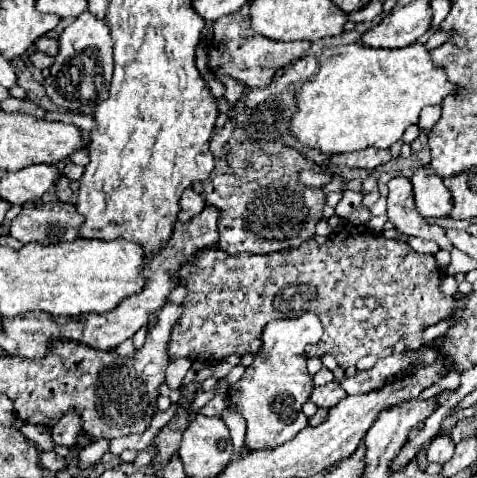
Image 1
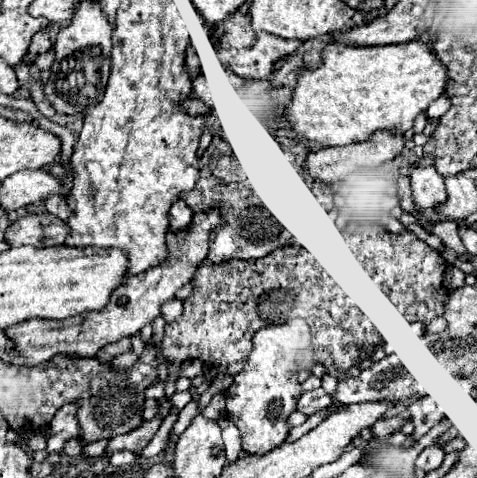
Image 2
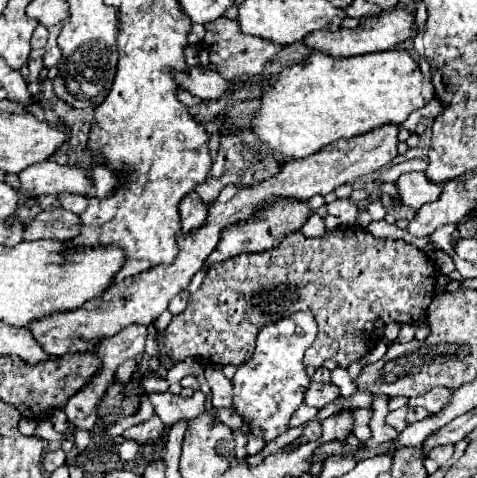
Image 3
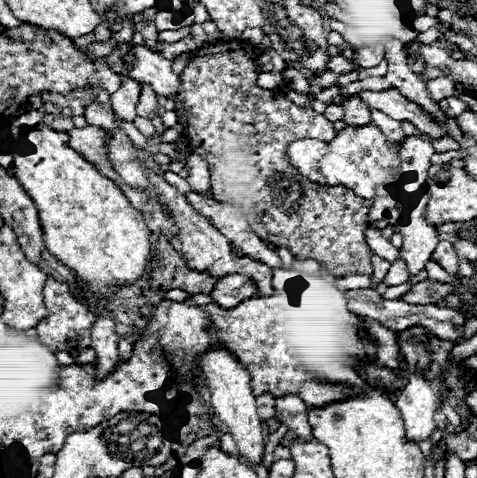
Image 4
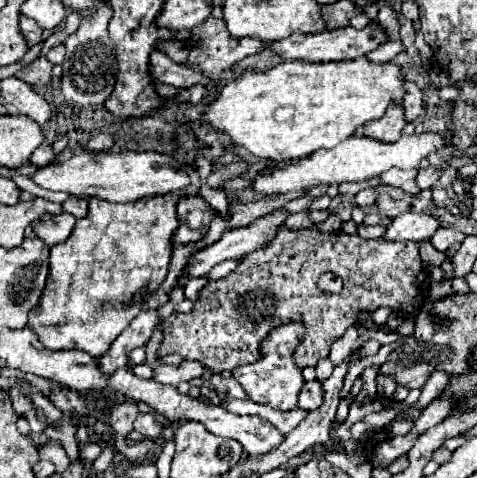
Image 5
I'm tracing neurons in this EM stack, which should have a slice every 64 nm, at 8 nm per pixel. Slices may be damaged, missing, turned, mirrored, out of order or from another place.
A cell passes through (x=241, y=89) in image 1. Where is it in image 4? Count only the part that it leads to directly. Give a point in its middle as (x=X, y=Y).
(x=104, y=339)

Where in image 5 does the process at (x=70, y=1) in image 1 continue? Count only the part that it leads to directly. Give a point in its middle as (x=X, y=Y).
(x=43, y=6)

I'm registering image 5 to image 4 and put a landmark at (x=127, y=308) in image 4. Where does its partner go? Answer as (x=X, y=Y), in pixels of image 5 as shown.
(x=214, y=110)

